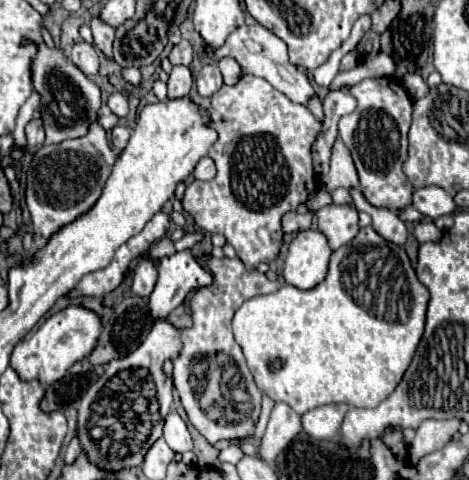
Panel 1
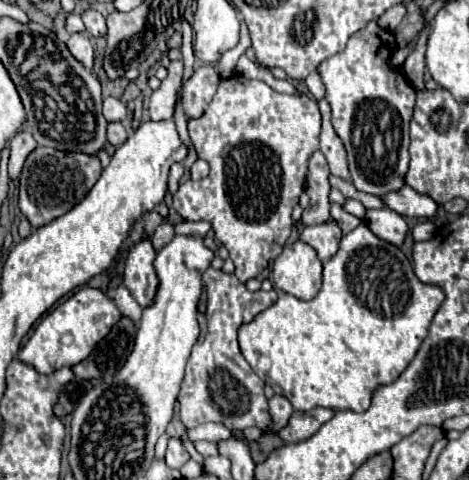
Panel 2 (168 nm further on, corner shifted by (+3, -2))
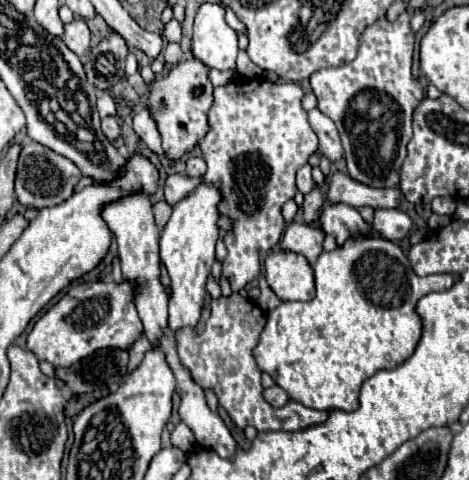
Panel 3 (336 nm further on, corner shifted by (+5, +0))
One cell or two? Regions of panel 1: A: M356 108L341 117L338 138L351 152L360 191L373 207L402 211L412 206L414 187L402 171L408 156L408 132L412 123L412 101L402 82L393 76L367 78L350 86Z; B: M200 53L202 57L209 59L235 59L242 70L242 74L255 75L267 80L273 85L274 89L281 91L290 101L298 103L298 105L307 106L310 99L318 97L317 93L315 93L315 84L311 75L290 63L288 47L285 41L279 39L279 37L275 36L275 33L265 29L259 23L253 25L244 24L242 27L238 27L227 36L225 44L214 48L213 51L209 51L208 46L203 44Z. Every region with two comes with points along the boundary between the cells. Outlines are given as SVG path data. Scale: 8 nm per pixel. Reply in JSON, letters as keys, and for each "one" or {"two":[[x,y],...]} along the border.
{"A":"one","B":"one"}

